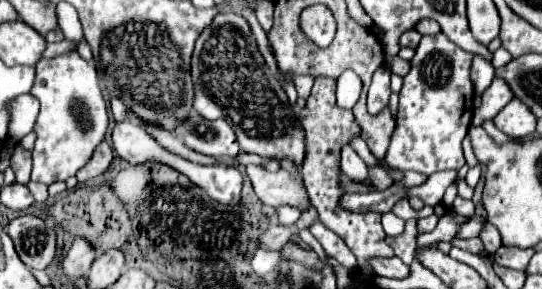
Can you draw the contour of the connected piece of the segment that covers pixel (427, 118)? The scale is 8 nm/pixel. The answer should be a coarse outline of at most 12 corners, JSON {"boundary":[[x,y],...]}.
{"boundary":[[422,36],[384,160],[424,204],[466,164],[472,54]]}

